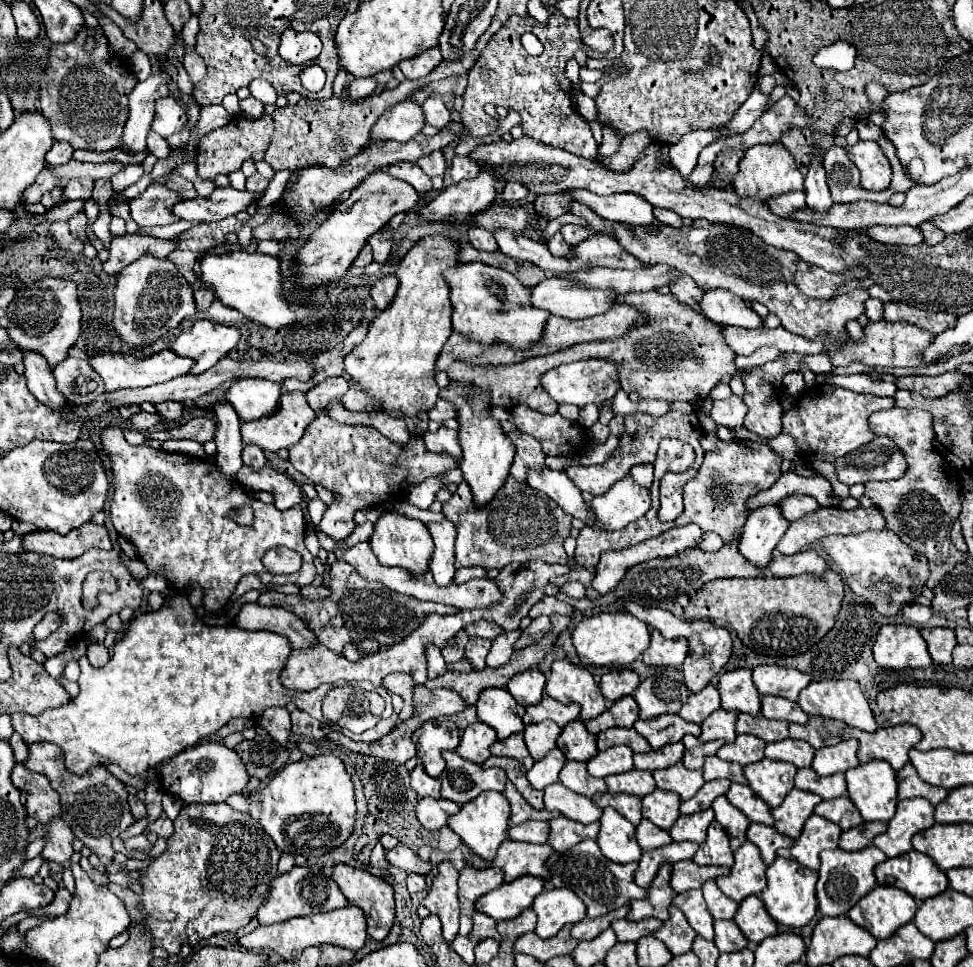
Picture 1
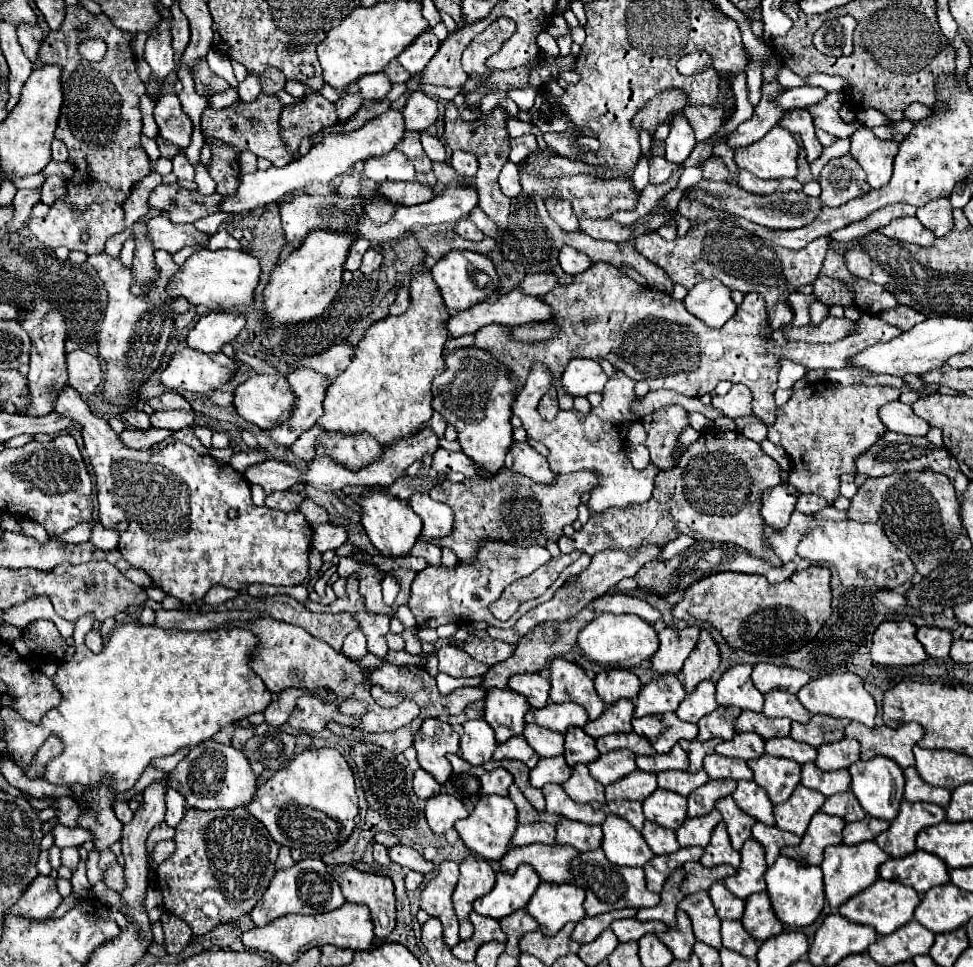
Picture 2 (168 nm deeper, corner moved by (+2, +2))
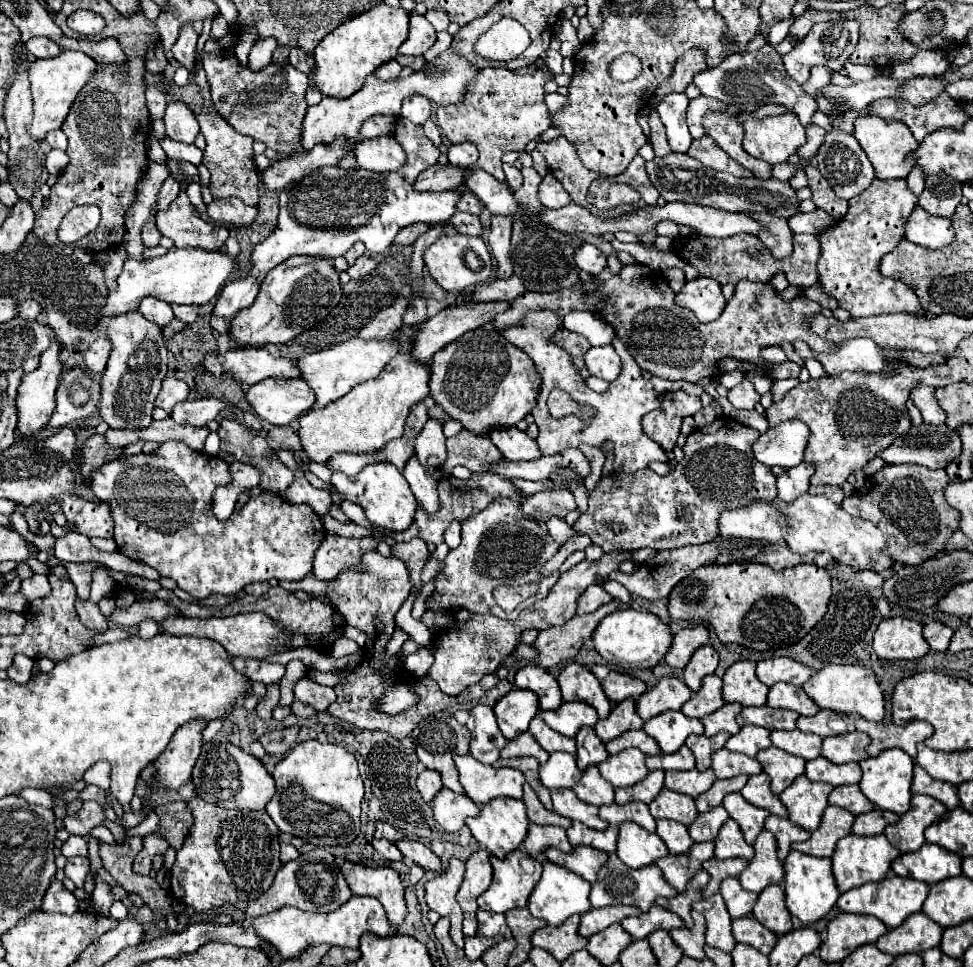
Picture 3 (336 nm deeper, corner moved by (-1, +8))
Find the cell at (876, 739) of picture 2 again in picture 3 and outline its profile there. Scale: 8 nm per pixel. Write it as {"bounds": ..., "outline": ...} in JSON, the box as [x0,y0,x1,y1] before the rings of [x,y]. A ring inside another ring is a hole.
{"bounds":[856,719,934,759],"outline":[[[858,719],[856,729],[870,735],[870,739],[872,739],[872,743],[866,749],[868,757],[876,757],[886,749],[898,747],[914,759],[916,757],[916,745],[920,741],[928,739],[934,733],[934,727],[926,721],[910,721],[910,723],[900,727],[900,725],[894,725],[894,723],[882,725],[882,723]]]}

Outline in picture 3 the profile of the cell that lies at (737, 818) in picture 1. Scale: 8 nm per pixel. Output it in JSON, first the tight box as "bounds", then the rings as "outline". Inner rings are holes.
{"bounds":[724,793,770,845],"outline":[[[732,793],[724,797],[724,809],[730,813],[730,817],[740,825],[744,839],[752,845],[760,831],[764,829],[764,819],[770,815],[766,809],[750,805],[740,793]]]}

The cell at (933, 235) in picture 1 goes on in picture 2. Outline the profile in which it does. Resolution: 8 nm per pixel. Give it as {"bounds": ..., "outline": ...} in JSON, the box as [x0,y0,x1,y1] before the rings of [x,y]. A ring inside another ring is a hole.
{"bounds":[915,197,953,239],"outline":[[[947,197],[929,201],[927,205],[919,207],[915,217],[921,221],[923,227],[927,227],[929,231],[933,231],[933,235],[939,239],[943,237],[947,231],[951,231],[953,227],[953,215],[951,215],[951,205]]]}

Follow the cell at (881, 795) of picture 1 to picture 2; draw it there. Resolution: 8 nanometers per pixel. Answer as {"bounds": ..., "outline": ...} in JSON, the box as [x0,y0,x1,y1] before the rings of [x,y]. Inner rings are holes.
{"bounds":[849,755,905,821],"outline":[[[879,755],[869,761],[853,763],[849,767],[849,773],[851,773],[851,791],[865,809],[865,813],[875,819],[887,819],[887,821],[895,819],[899,811],[899,803],[903,799],[903,785],[905,785],[903,769],[897,763],[893,759]]]}

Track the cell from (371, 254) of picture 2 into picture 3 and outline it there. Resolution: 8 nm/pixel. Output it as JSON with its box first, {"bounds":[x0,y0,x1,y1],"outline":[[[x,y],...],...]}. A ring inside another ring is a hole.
{"bounds":[346,255,376,279],"outline":[[[362,255],[362,257],[356,259],[356,263],[354,263],[346,273],[348,273],[352,279],[358,279],[358,277],[368,275],[374,267],[376,267],[376,261],[374,261],[372,257],[368,257],[368,255]]]}

